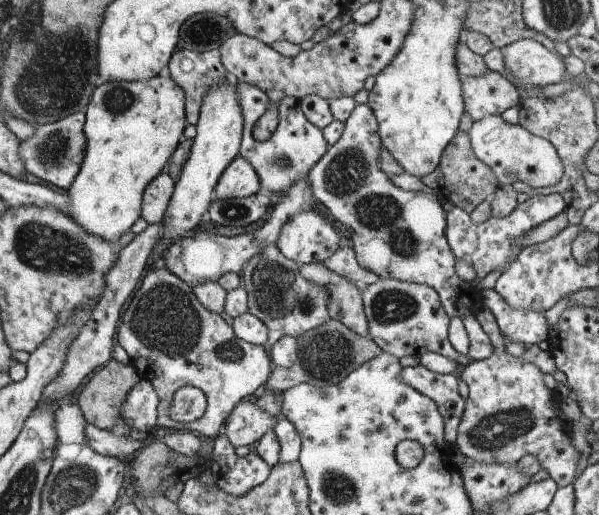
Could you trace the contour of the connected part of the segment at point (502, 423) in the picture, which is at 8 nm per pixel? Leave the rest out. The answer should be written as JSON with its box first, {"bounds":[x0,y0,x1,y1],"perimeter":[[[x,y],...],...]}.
{"bounds":[455,352,581,487],"perimeter":[[[506,352],[473,361],[457,375],[469,388],[455,442],[467,460],[516,466],[523,456],[535,456],[558,487],[575,481],[581,454],[565,430],[571,420],[565,420],[559,400],[545,386],[545,376],[535,364]]]}

